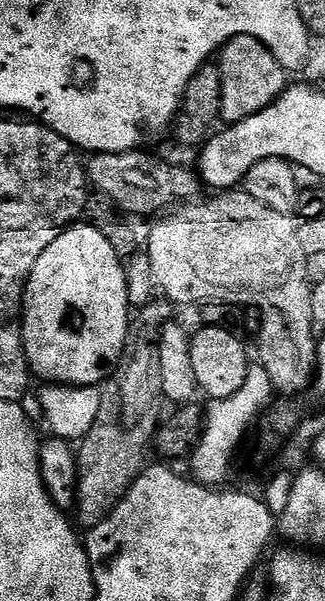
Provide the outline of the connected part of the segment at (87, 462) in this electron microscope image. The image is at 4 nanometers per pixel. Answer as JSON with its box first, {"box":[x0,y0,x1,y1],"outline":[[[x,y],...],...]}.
{"box":[77,342,165,529],"outline":[[[151,342],[134,347],[135,344],[102,388],[103,400],[97,421],[93,421],[93,429],[89,429],[77,447],[77,512],[87,529],[105,521],[105,517],[109,517],[115,506],[129,493],[137,477],[143,474],[149,463],[147,454],[152,454],[155,435],[164,418],[165,396],[159,372],[158,346]]]}

